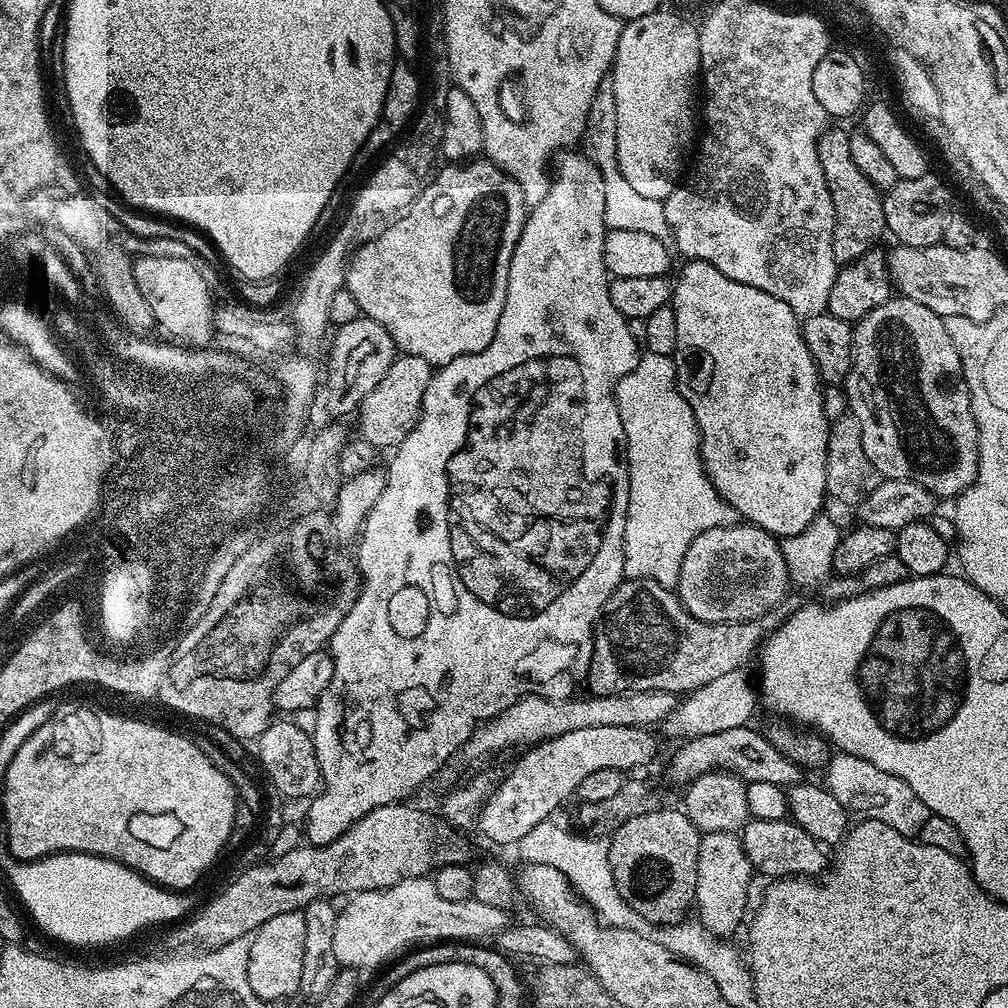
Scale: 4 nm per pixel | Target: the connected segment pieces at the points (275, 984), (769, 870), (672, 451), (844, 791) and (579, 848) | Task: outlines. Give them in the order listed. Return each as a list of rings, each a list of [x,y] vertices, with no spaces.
[[[303,911],[287,912],[286,914],[274,914],[270,922],[262,922],[262,926],[256,929],[252,936],[250,954],[246,962],[246,974],[250,982],[250,990],[258,994],[263,1000],[274,1000],[283,1002],[287,996],[296,996],[300,990],[300,979],[302,978],[302,954],[306,951],[306,922]]]
[[[749,819],[739,833],[742,846],[746,850],[746,858],[757,873],[767,878],[787,878],[790,876],[806,876],[816,878],[825,871],[825,849],[819,840],[815,840],[801,824],[791,819],[754,820]]]
[[[645,351],[640,357],[638,366],[634,366],[634,370],[630,370],[630,374],[626,374],[626,378],[622,378],[618,382],[616,405],[618,406],[618,414],[622,418],[628,462],[628,485],[630,486],[628,517],[626,518],[626,530],[624,531],[624,575],[630,580],[646,578],[667,588],[675,589],[680,567],[682,566],[682,558],[686,558],[686,550],[690,550],[690,542],[694,542],[694,538],[698,538],[698,534],[702,534],[706,530],[727,528],[729,524],[737,523],[738,517],[736,511],[718,495],[716,487],[713,486],[708,475],[704,472],[704,464],[700,461],[700,431],[696,429],[696,419],[686,402],[686,398],[682,398],[680,389],[676,386],[676,366],[672,356],[663,356],[662,354]]]
[[[837,751],[826,765],[828,781],[826,787],[838,802],[842,802],[844,809],[853,817],[865,820],[886,822],[886,826],[894,826],[898,834],[919,837],[922,826],[926,826],[926,818],[930,815],[926,802],[910,790],[902,778],[894,774],[886,774],[886,770],[878,770],[874,762],[866,762],[862,758],[852,756],[849,752]]]
[[[552,818],[543,820],[538,826],[534,826],[534,830],[530,830],[530,834],[526,834],[526,838],[520,840],[518,851],[521,861],[524,864],[554,866],[554,870],[563,874],[573,888],[580,890],[583,889],[583,884],[589,884],[600,891],[602,899],[613,899],[614,874],[610,870],[607,843],[594,836],[585,836],[571,827],[563,828],[554,821]]]

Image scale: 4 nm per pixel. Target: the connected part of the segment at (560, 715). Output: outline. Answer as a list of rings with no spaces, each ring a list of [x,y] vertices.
[[[630,690],[609,696],[580,695],[573,695],[566,700],[552,700],[548,696],[523,696],[521,700],[515,700],[509,708],[502,710],[502,714],[476,727],[462,749],[463,755],[468,755],[472,760],[484,760],[507,748],[523,749],[533,742],[552,740],[570,730],[586,730],[590,726],[658,726],[675,710],[678,703],[677,693],[666,690]]]

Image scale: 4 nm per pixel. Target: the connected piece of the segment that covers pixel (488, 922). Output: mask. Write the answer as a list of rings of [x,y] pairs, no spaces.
[[[428,876],[410,878],[382,890],[357,892],[336,914],[334,954],[345,968],[363,970],[395,961],[401,954],[437,942],[484,942],[509,927],[509,913],[498,906],[469,899],[451,901],[442,898]]]

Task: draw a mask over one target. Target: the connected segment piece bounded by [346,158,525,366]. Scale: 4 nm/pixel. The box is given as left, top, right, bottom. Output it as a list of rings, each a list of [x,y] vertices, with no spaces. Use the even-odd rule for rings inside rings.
[[[487,158],[452,162],[446,167],[449,168],[441,167],[435,173],[432,181],[436,188],[426,192],[424,200],[413,202],[401,220],[394,222],[378,238],[357,248],[349,262],[346,283],[361,313],[381,323],[403,355],[426,358],[426,362],[433,366],[446,365],[454,358],[469,356],[490,346],[506,302],[508,269],[504,266],[492,268],[488,276],[483,276],[478,269],[472,268],[468,243],[476,228],[468,223],[473,220],[481,224],[480,232],[484,236],[496,236],[500,232],[499,224],[525,203],[519,182]]]

